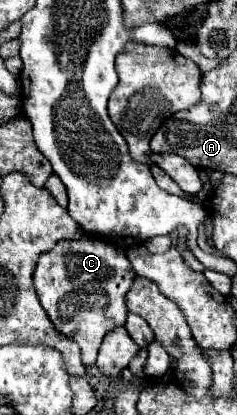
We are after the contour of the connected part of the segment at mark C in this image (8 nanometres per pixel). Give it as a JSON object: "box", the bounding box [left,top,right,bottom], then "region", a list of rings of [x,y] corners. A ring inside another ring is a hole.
{"box":[33,237,135,367],"region":[[[83,237],[79,241],[59,241],[53,251],[39,257],[33,277],[37,297],[53,327],[61,335],[77,341],[85,367],[95,365],[103,337],[115,327],[125,325],[125,295],[131,289],[133,279],[135,271],[127,255],[119,253],[113,243],[91,237]]]}

